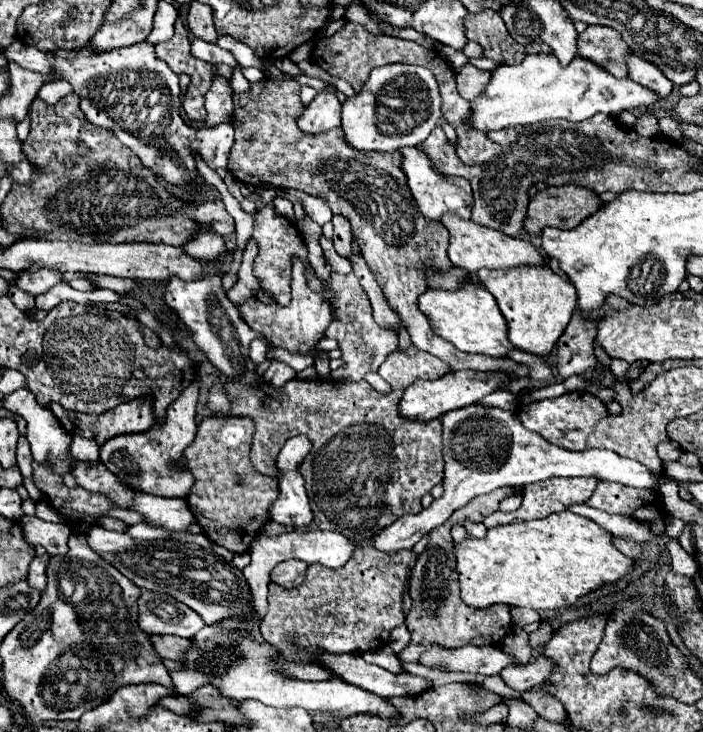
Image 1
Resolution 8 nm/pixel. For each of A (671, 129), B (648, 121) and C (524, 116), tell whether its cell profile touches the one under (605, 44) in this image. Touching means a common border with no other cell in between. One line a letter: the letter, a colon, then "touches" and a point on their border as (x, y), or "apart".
A: apart
B: apart
C: touches (601, 68)

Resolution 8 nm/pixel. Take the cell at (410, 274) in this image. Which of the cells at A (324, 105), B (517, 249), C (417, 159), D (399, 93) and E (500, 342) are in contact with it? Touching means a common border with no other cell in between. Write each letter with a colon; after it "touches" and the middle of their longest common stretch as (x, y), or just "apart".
A: touches (310, 132)
B: touches (448, 243)
C: touches (411, 191)
D: touches (360, 148)
E: touches (448, 340)

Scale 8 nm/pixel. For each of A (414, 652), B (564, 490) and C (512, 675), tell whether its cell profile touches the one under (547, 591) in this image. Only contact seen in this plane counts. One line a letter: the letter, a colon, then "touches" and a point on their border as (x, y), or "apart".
A: touches (460, 588)
B: touches (527, 520)
C: apart

